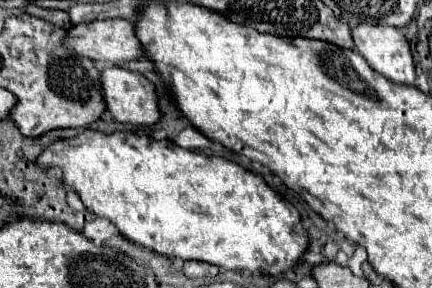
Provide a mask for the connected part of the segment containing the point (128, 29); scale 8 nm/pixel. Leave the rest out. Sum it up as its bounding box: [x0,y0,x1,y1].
[66,18,144,66]

